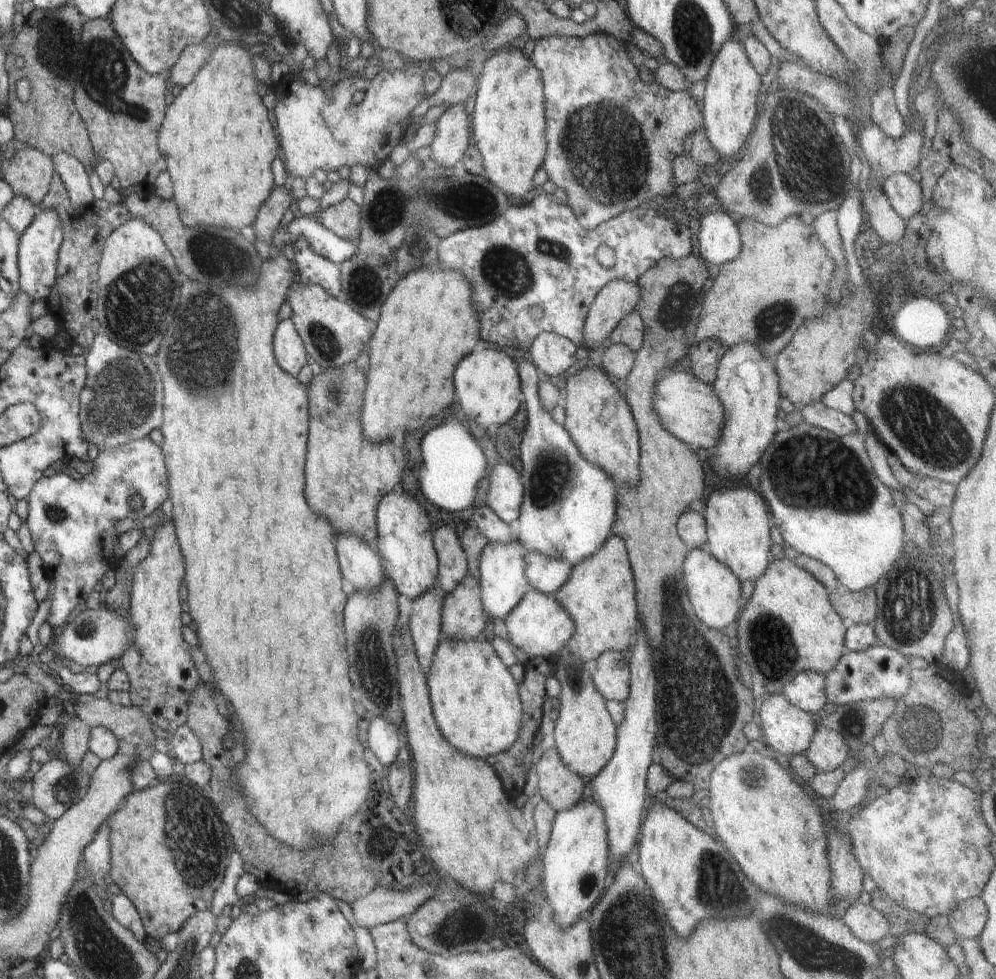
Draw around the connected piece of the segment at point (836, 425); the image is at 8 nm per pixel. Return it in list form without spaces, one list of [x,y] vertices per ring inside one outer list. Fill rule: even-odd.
[[[823,402],[808,405],[802,410],[802,418],[806,423],[841,437],[850,436],[856,432],[856,425],[850,415],[838,412]]]

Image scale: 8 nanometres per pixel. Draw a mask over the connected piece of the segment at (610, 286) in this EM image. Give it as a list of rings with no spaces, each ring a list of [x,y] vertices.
[[[615,280],[606,284],[594,297],[585,316],[584,347],[592,352],[601,346],[618,322],[637,308],[639,298],[637,283]]]

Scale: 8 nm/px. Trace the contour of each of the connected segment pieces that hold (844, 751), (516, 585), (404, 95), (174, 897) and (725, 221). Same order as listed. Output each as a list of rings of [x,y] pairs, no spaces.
[[[821,727],[815,730],[810,746],[804,752],[816,771],[828,772],[850,763],[850,752],[840,732]]]
[[[514,538],[512,542],[488,543],[479,560],[480,600],[483,612],[492,620],[505,620],[511,610],[524,598],[530,588],[526,576],[526,551],[524,544]]]
[[[409,63],[400,70],[382,68],[378,75],[371,80],[362,74],[345,72],[340,82],[332,88],[332,98],[320,88],[306,84],[300,74],[289,73],[272,86],[275,91],[274,110],[276,119],[276,132],[279,138],[281,158],[285,163],[285,170],[293,177],[302,178],[304,181],[314,176],[316,170],[340,170],[342,165],[376,165],[376,148],[380,150],[382,143],[390,136],[400,138],[405,136],[409,125],[410,113],[413,108],[428,96],[423,76],[425,70],[417,63]]]
[[[160,779],[158,784],[155,784],[150,788],[130,793],[129,796],[125,798],[122,806],[112,813],[109,818],[110,854],[112,855],[110,876],[113,880],[113,884],[122,890],[123,894],[126,895],[126,898],[128,898],[130,902],[134,903],[136,910],[140,915],[140,920],[147,932],[147,936],[161,941],[166,934],[178,932],[178,930],[186,924],[186,920],[190,920],[196,912],[206,912],[206,910],[209,910],[213,901],[214,892],[216,892],[218,886],[221,885],[220,882],[222,882],[222,876],[225,875],[226,867],[230,862],[230,856],[226,854],[226,846],[224,846],[224,840],[226,840],[226,838],[224,838],[224,828],[222,828],[220,818],[216,816],[212,804],[210,804],[210,802],[208,802],[208,800],[206,800],[206,798],[204,798],[194,786],[177,781],[164,782]]]
[[[713,208],[698,230],[700,258],[707,265],[721,267],[740,254],[741,238],[738,219],[720,208]]]

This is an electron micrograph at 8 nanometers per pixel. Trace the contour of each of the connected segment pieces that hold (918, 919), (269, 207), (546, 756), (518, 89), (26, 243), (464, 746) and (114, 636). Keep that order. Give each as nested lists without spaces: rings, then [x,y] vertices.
[[[876,888],[871,895],[871,905],[880,910],[890,923],[890,933],[901,937],[906,931],[923,933],[926,926],[924,916],[915,911],[904,911],[894,900],[880,888]]]
[[[284,185],[275,186],[270,196],[262,202],[258,216],[252,226],[255,230],[255,246],[263,260],[270,258],[270,240],[273,240],[276,230],[281,226],[280,220],[284,212],[295,205],[293,193]]]
[[[555,747],[543,750],[539,762],[535,765],[538,774],[538,789],[542,799],[550,802],[554,810],[572,808],[583,800],[584,782],[582,777],[572,772],[560,758]]]
[[[509,45],[486,58],[477,82],[471,138],[482,156],[482,175],[498,190],[522,198],[533,188],[532,178],[542,166],[547,152],[540,70],[520,48]]]
[[[37,208],[34,222],[22,232],[20,240],[20,290],[32,300],[47,300],[50,288],[56,285],[59,254],[63,242],[61,216],[55,208]]]
[[[442,638],[438,644],[426,674],[432,710],[444,738],[462,754],[470,754],[474,758],[488,758],[508,750],[516,742],[523,708],[518,684],[508,669],[496,655],[491,643],[482,638],[468,642]]]
[[[105,604],[100,608],[82,610],[76,618],[68,621],[59,631],[54,634],[54,648],[46,648],[39,654],[39,660],[48,664],[52,660],[57,660],[60,656],[68,663],[80,664],[80,666],[101,666],[111,663],[113,660],[121,660],[125,656],[126,650],[134,642],[134,630],[130,630],[128,618],[123,618],[119,613],[110,610]]]

